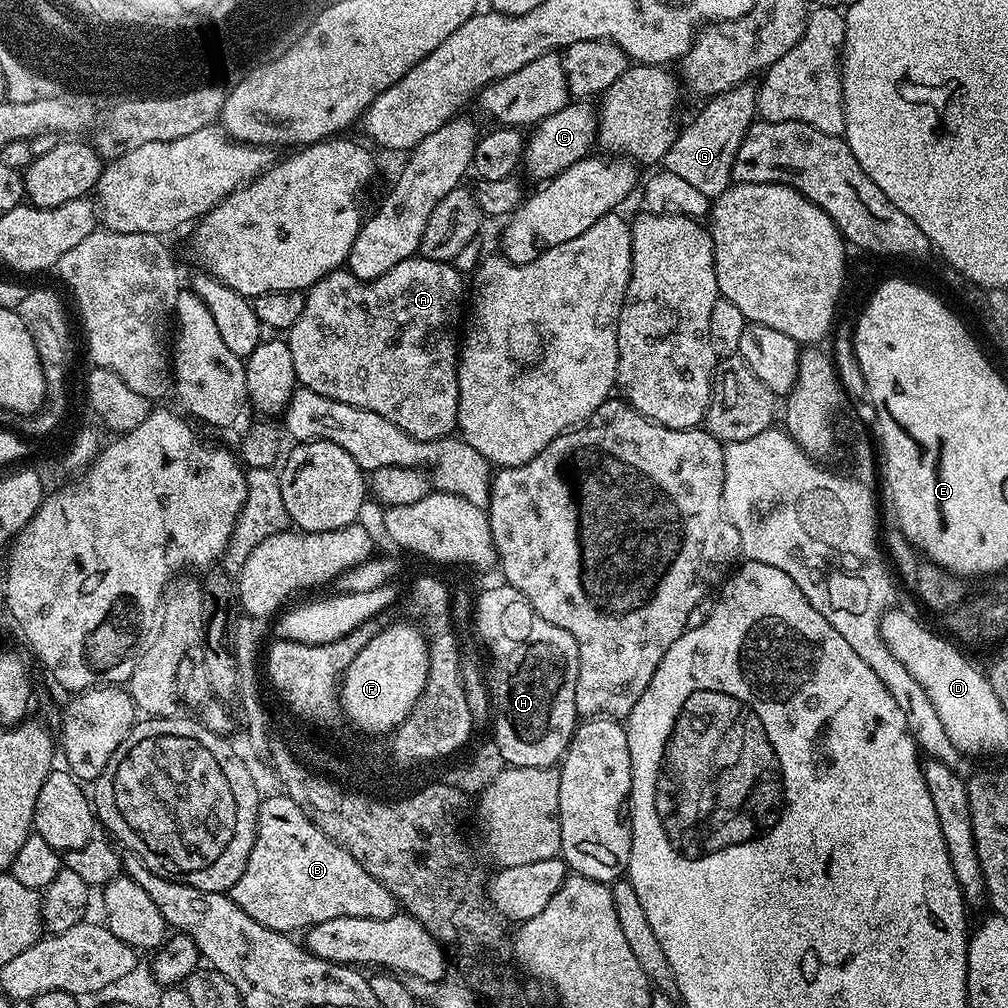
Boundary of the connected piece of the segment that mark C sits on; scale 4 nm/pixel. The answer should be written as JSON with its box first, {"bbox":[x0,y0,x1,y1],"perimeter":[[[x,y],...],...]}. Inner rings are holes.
{"bbox":[522,102,598,182],"perimeter":[[[569,102],[562,110],[558,110],[558,114],[550,114],[550,118],[540,121],[531,129],[530,135],[527,137],[524,146],[524,155],[522,157],[523,171],[528,171],[528,176],[535,182],[543,182],[551,180],[557,176],[562,170],[566,170],[570,166],[574,166],[574,162],[583,160],[585,156],[593,151],[596,144],[596,118],[598,115],[597,109],[592,108],[588,102]]]}

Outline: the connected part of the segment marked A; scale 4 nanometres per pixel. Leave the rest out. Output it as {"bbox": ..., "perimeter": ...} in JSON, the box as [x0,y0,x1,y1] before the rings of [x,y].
{"bbox":[286,254,466,440],"perimeter":[[[419,254],[412,256],[408,260],[398,262],[398,266],[394,266],[394,270],[386,270],[386,274],[382,274],[382,278],[374,278],[373,280],[360,280],[354,273],[347,270],[337,270],[331,272],[330,275],[324,276],[319,282],[312,285],[311,288],[304,292],[304,305],[302,306],[302,318],[298,318],[298,322],[294,322],[294,326],[288,329],[286,339],[290,346],[290,358],[294,358],[294,374],[296,375],[296,383],[301,388],[309,388],[314,390],[314,394],[318,394],[322,398],[330,398],[334,402],[346,402],[350,406],[358,406],[362,410],[374,410],[374,414],[382,414],[382,418],[386,418],[390,422],[394,422],[402,430],[406,430],[406,434],[410,434],[419,440],[442,440],[451,437],[457,431],[458,410],[460,409],[460,395],[458,394],[458,349],[462,339],[462,312],[460,316],[460,303],[466,300],[466,280],[460,277],[460,272],[456,269],[455,263],[446,260],[428,260],[425,256]]]}

